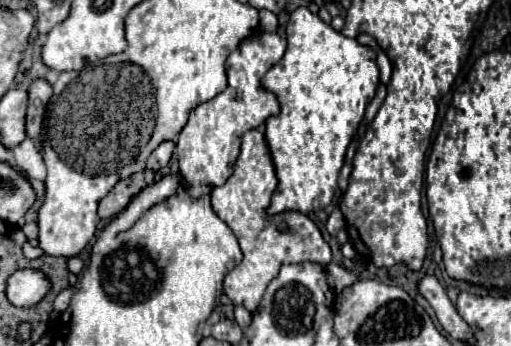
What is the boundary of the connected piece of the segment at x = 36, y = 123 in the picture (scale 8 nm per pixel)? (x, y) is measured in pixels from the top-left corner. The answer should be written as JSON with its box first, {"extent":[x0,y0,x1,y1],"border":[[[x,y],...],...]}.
{"extent":[27,79,51,149],"border":[[[33,79],[29,89],[29,109],[27,109],[27,135],[35,139],[37,149],[41,149],[39,143],[39,133],[43,125],[43,115],[45,115],[45,105],[51,97],[51,85],[45,79]]]}

